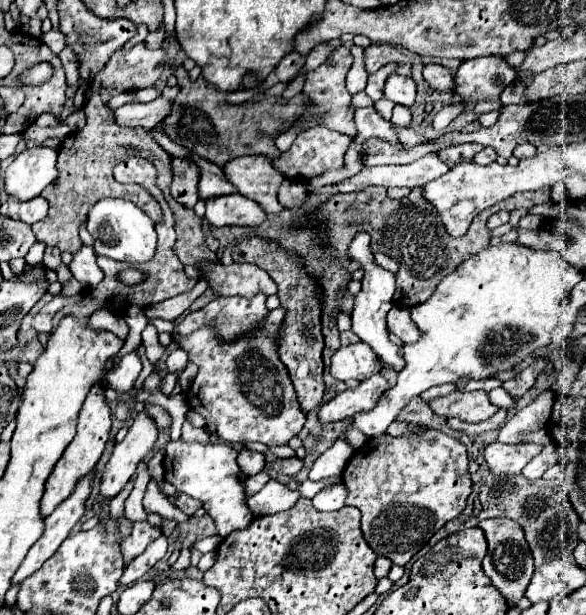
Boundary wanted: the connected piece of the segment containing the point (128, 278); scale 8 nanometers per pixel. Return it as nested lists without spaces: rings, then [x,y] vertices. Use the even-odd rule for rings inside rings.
[[[134,267],[126,268],[118,275],[119,279],[127,285],[141,283],[145,279],[145,276],[146,273],[143,270]]]

